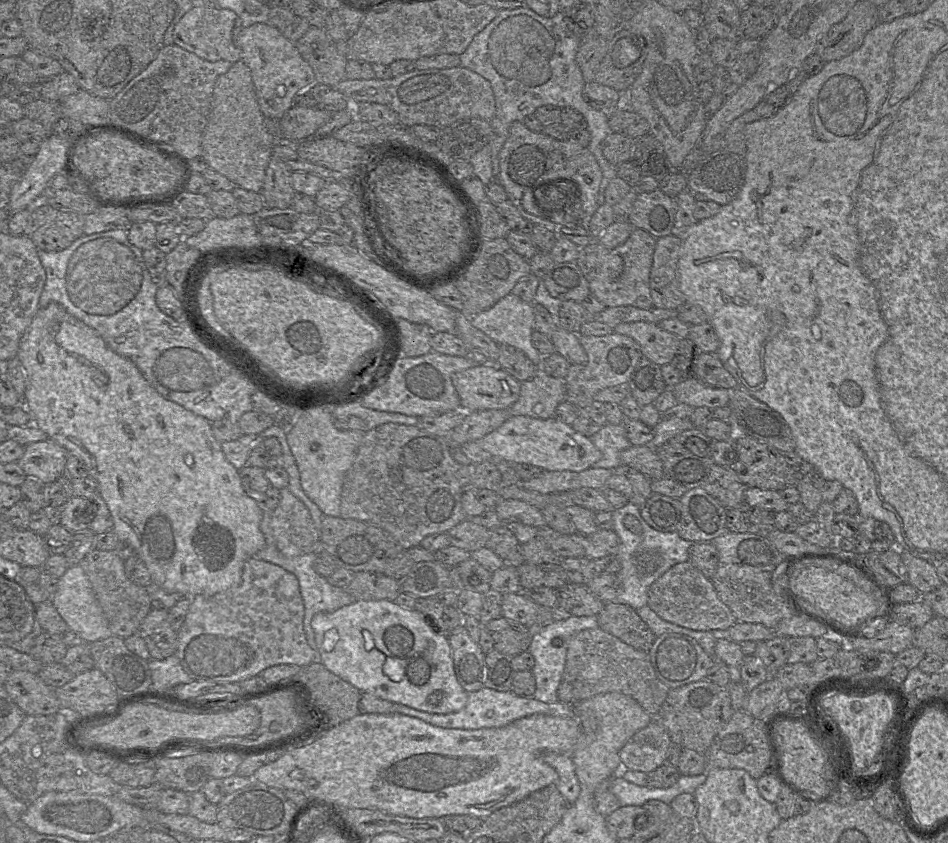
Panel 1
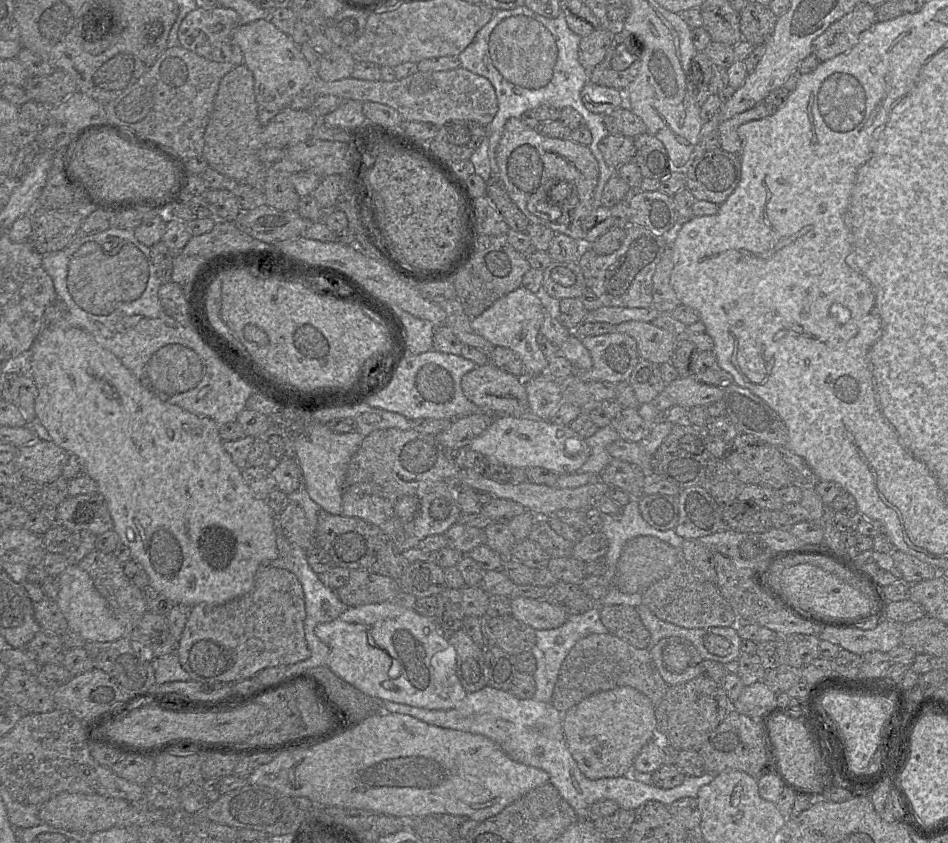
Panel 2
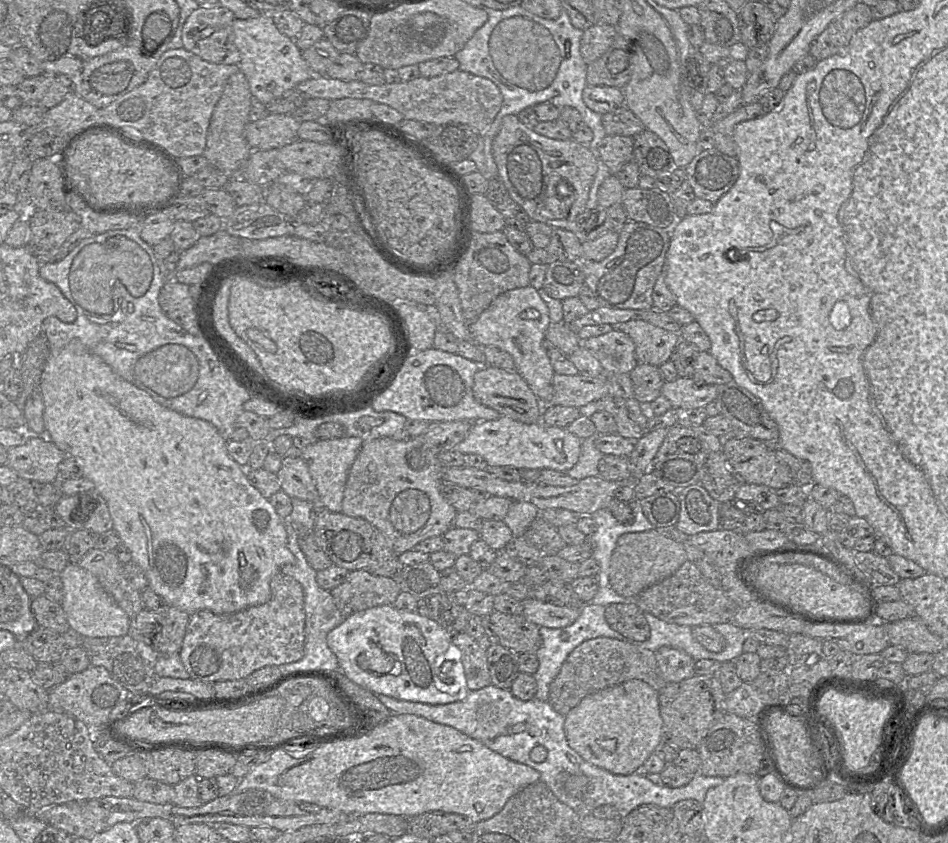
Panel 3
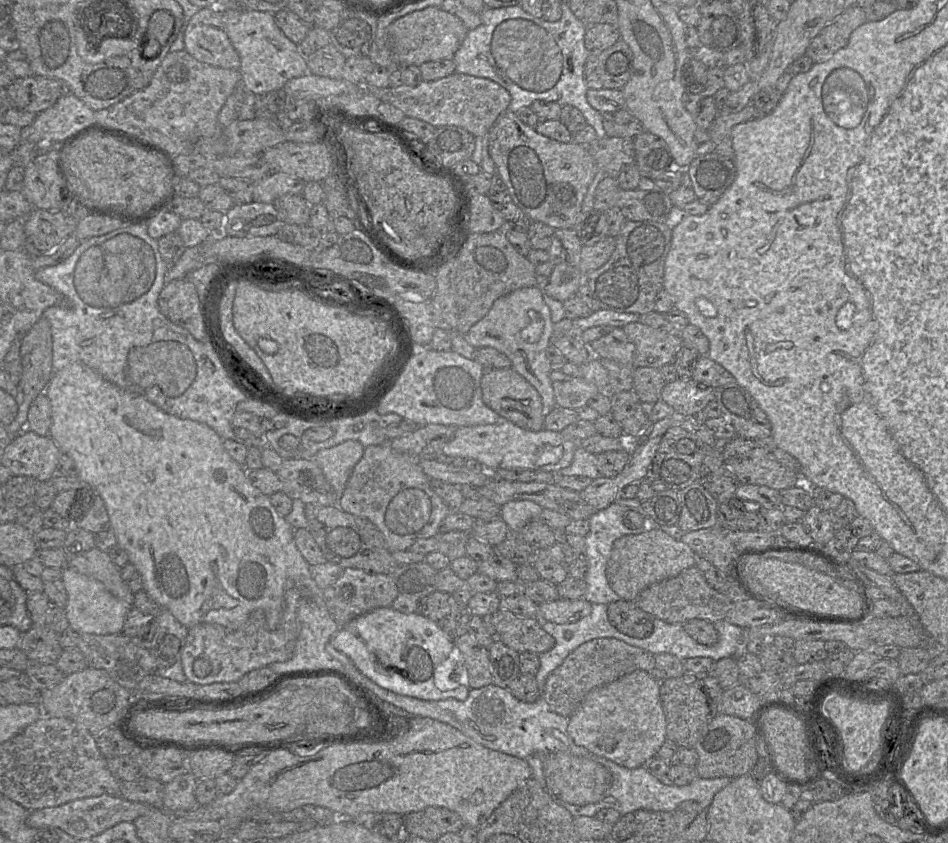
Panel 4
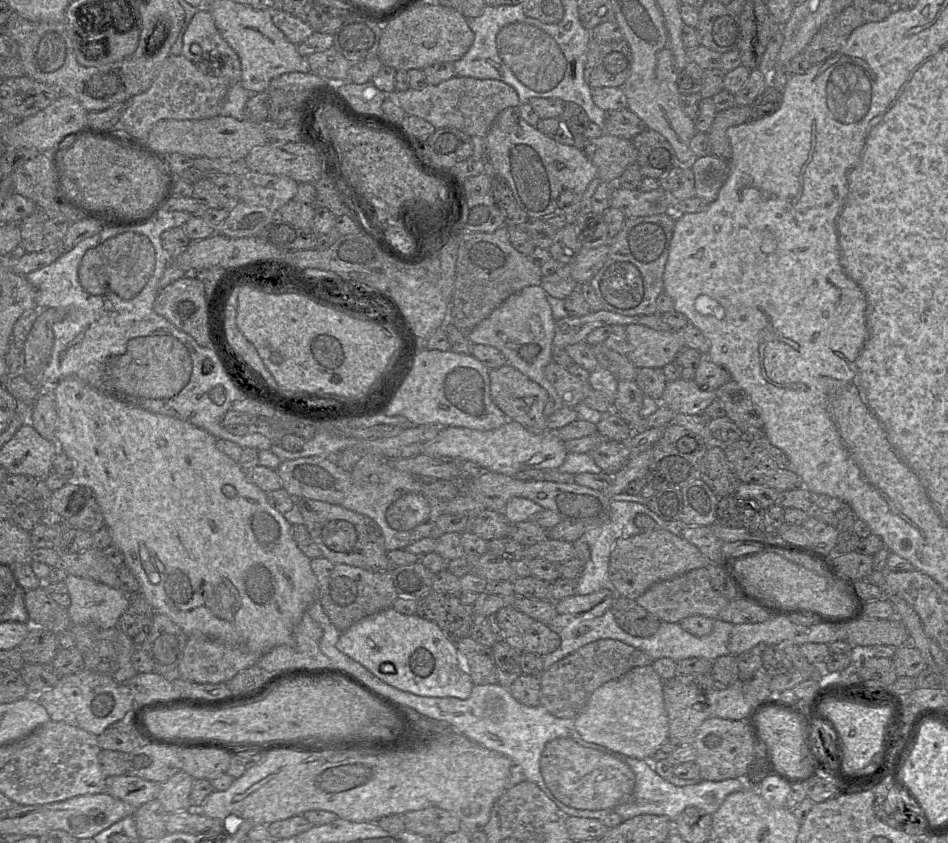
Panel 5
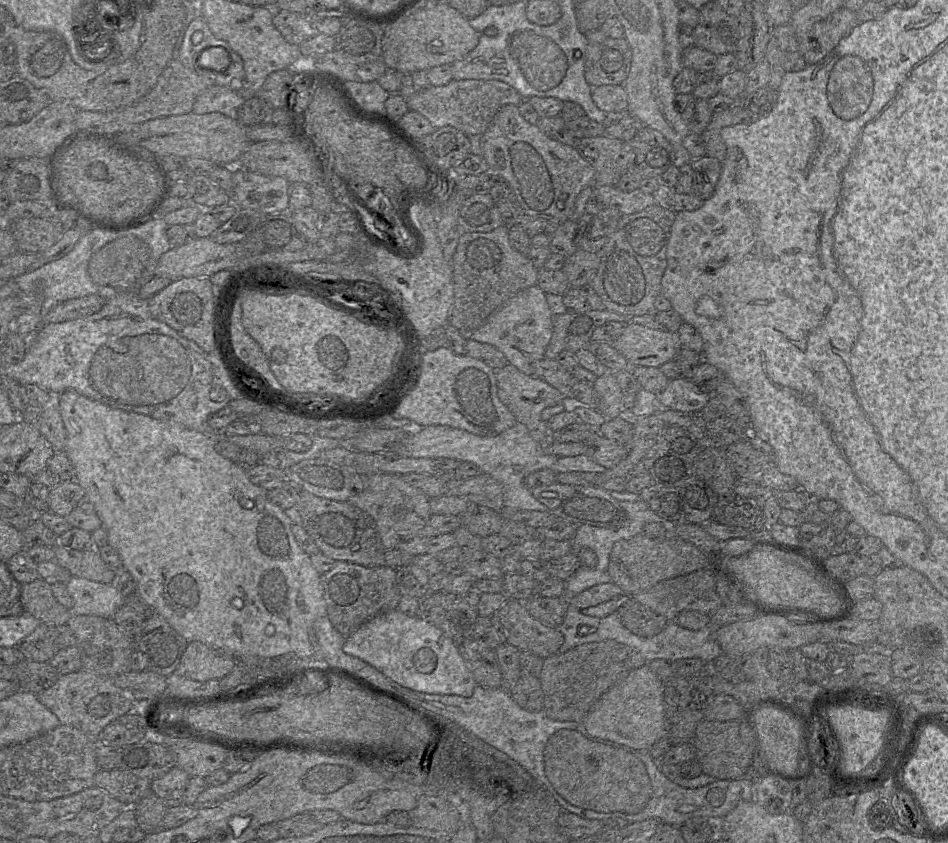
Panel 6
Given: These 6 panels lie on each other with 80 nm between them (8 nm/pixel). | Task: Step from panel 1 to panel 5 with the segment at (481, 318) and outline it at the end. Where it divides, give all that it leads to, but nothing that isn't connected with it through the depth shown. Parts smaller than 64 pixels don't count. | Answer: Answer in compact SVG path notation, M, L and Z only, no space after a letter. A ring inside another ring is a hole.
M540 285L528 286L503 301L487 318L477 324L467 337L472 345L490 345L498 349L506 358L507 364L546 390L546 419L563 407L561 398L544 374L544 368L552 361L555 321L544 289Z

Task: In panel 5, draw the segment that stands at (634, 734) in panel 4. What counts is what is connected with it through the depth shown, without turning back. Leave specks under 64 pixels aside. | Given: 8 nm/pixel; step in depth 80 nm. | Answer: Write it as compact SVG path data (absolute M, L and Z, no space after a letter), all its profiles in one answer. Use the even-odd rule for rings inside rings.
M652 665L635 667L620 678L597 688L582 711L574 718L581 738L611 751L639 760L649 760L652 753L668 741L668 717L664 705L663 680Z

